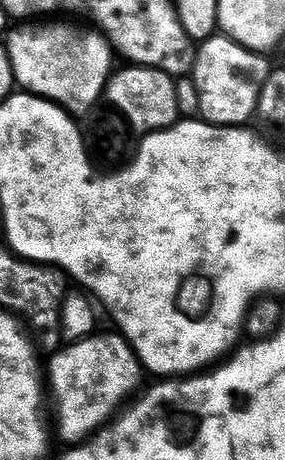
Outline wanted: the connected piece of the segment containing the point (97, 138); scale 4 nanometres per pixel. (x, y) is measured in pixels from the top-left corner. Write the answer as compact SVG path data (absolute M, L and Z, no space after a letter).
M127 65L124 68L124 71L116 70L108 79L107 87L89 119L91 132L88 130L85 135L92 160L103 169L127 166L143 138L154 131L173 127L181 119L172 76L154 67Z

